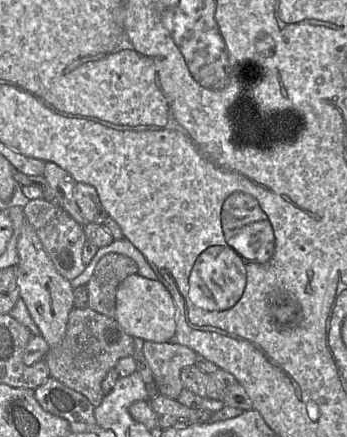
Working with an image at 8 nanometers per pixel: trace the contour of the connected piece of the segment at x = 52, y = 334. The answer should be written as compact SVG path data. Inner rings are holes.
M27 220L18 238L17 252L19 256L19 262L16 265L17 285L20 298L26 304L32 320L39 328L40 336L44 338L49 348L54 348L65 336L68 316L74 308L74 289L70 281L57 272L32 225Z

